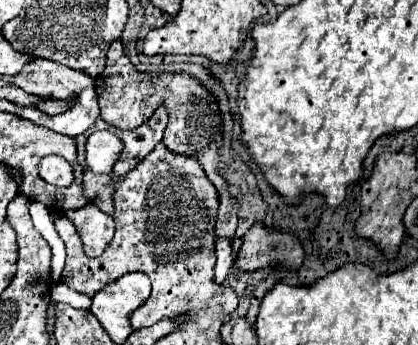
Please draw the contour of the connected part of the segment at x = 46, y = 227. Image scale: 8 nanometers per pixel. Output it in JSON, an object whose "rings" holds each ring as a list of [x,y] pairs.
{"rings":[[[32,202],[30,204],[30,216],[32,216],[32,222],[34,222],[34,228],[36,232],[50,244],[52,248],[52,266],[50,266],[50,278],[52,278],[52,284],[60,282],[60,272],[64,268],[64,256],[66,256],[66,250],[64,250],[64,242],[62,238],[58,236],[54,224],[52,224],[52,218],[50,218],[50,210],[38,202]]]}

